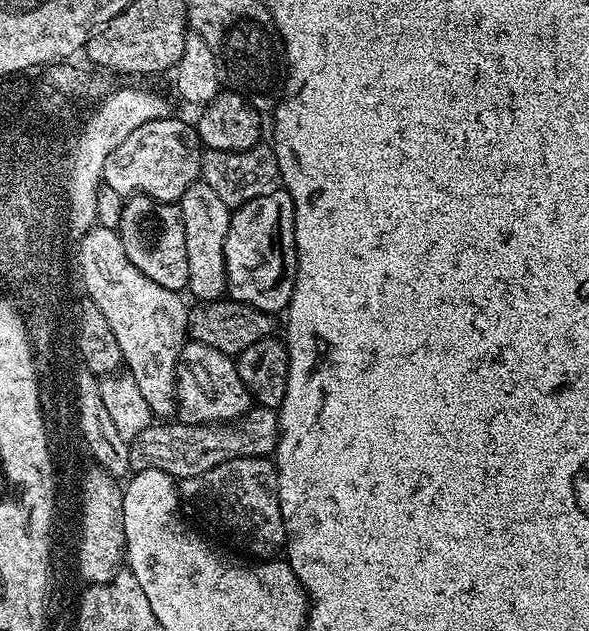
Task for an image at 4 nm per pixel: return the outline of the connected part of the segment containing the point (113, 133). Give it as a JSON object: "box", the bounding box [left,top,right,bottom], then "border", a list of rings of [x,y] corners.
{"box":[70,87,171,231],"border":[[[122,87],[102,96],[98,107],[86,119],[82,132],[77,132],[78,159],[74,159],[74,179],[70,179],[70,207],[74,207],[74,231],[88,231],[95,226],[94,200],[90,198],[90,183],[95,187],[103,184],[104,161],[140,125],[153,119],[165,119],[171,114],[170,107],[154,91],[142,87]]]}

